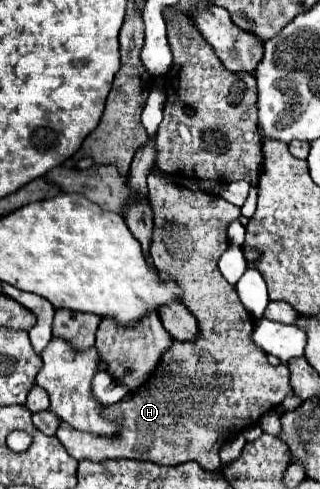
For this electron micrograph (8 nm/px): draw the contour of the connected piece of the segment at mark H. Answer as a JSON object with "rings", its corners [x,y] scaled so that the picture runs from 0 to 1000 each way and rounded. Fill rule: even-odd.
{"rings":[[[478,352],[459,360],[466,376],[466,413],[478,425],[478,495],[472,495],[472,532],[484,552],[509,573],[547,573],[572,589],[572,613],[616,646],[616,671],[622,683],[603,699],[559,699],[541,695],[541,703],[509,720],[478,769],[409,810],[384,814],[384,822],[334,830],[328,851],[341,859],[384,855],[378,879],[366,892],[297,892],[272,883],[234,883],[234,875],[191,863],[178,879],[178,896],[203,912],[203,920],[234,941],[334,941],[334,937],[422,937],[422,941],[466,941],[509,953],[553,953],[572,945],[616,945],[641,961],[684,961],[684,920],[728,892],[728,883],[753,883],[759,875],[803,867],[803,859],[872,830],[897,806],[909,806],[903,785],[903,757],[891,744],[847,748],[834,740],[834,724],[784,699],[784,675],[791,675],[791,650],[753,622],[734,589],[691,564],[678,548],[678,532],[691,519],[716,507],[709,487],[709,458],[728,450],[747,450],[753,425],[728,421],[722,413],[659,401],[641,393],[603,393],[591,384],[553,380],[528,368],[509,368],[509,360],[478,360]]]}

